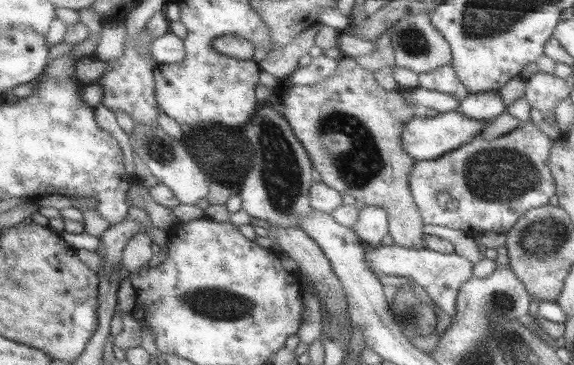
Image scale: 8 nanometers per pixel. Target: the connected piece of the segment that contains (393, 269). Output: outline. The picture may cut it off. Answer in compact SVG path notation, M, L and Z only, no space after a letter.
M397 244L388 246L379 245L373 251L364 253L365 265L375 273L385 275L395 275L399 277L409 277L416 284L419 284L439 306L441 311L453 319L455 315L455 302L461 284L472 276L471 262L453 253L443 253L431 251L427 248L406 248Z

